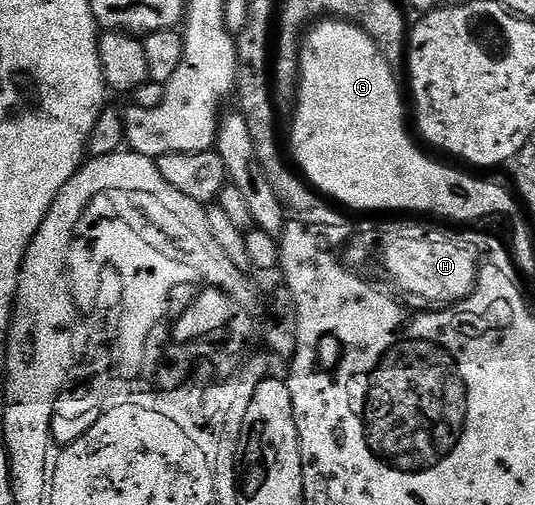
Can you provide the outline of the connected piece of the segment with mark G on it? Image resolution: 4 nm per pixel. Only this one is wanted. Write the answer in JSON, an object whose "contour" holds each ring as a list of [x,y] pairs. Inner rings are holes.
{"contour":[[[323,18],[315,22],[313,26],[305,32],[300,43],[298,52],[298,98],[292,107],[294,120],[290,123],[290,147],[294,150],[293,162],[298,162],[297,170],[323,196],[331,195],[338,203],[343,203],[346,207],[355,207],[358,211],[427,211],[430,215],[443,215],[446,219],[459,219],[459,224],[466,225],[469,219],[486,219],[489,215],[514,215],[518,211],[519,204],[515,196],[505,191],[502,187],[497,187],[494,183],[489,183],[486,179],[473,179],[470,175],[465,175],[462,171],[453,171],[450,167],[445,167],[442,163],[437,163],[434,159],[422,155],[422,151],[410,140],[410,135],[406,132],[406,111],[402,108],[402,91],[400,81],[392,73],[388,61],[380,53],[377,39],[373,39],[368,32],[357,27],[355,23],[347,23],[341,19]]]}

